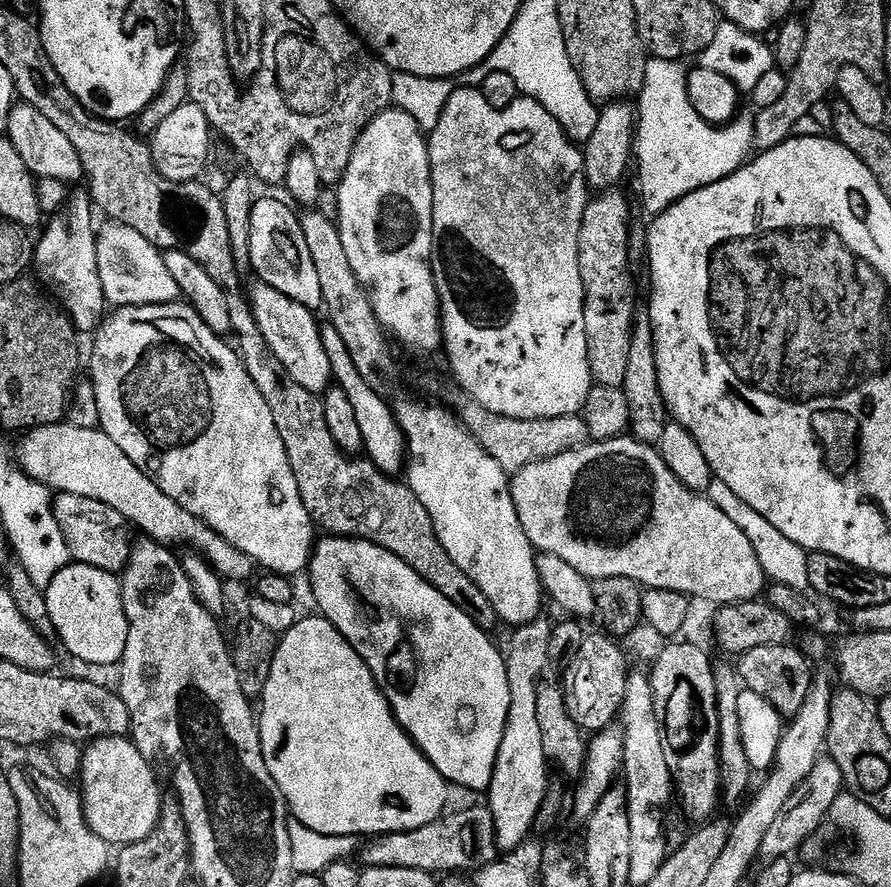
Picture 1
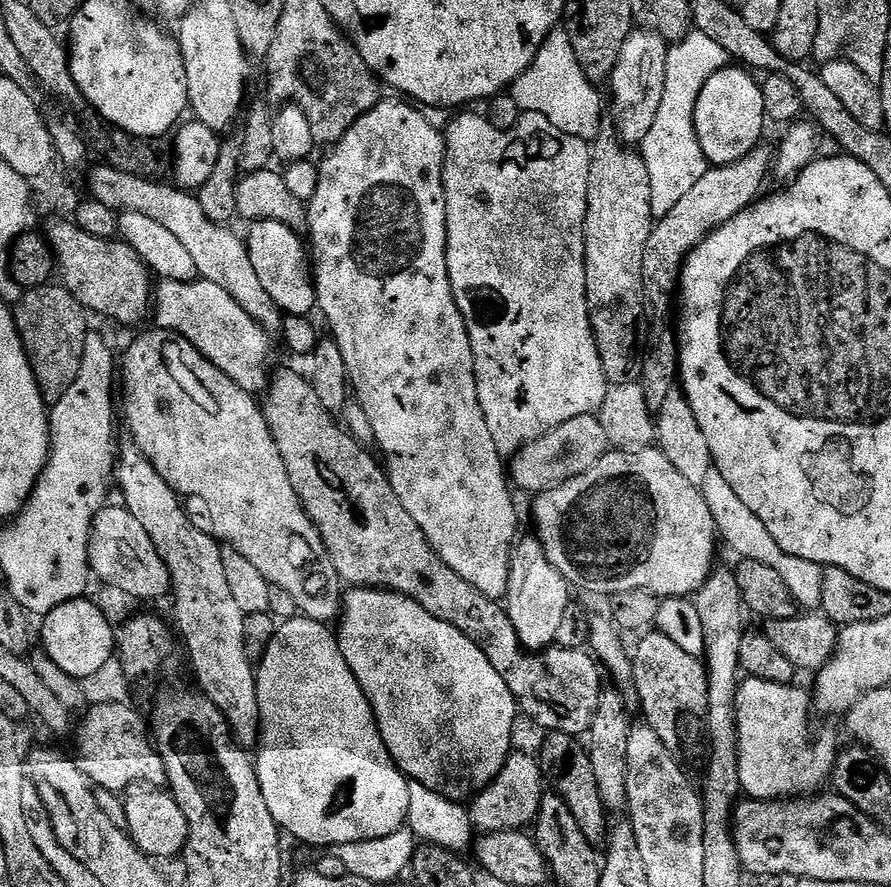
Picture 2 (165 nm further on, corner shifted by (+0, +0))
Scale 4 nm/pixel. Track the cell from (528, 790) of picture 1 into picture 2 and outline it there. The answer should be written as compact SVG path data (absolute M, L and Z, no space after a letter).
M535 535L521 539L515 545L512 554L512 569L506 597L506 611L520 644L530 652L543 652L553 647L558 638L558 629L562 627L562 617L570 603L570 585L563 574L552 565L546 550Z

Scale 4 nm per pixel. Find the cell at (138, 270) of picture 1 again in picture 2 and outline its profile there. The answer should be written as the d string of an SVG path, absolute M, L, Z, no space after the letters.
M197 278L191 284L178 282L177 280L161 281L154 290L154 321L155 327L164 328L168 332L176 332L191 342L196 349L204 355L226 378L230 378L242 386L242 390L251 394L263 393L270 383L270 371L268 372L268 340L269 333L260 327L230 294L222 290L222 286L214 286L214 282Z

